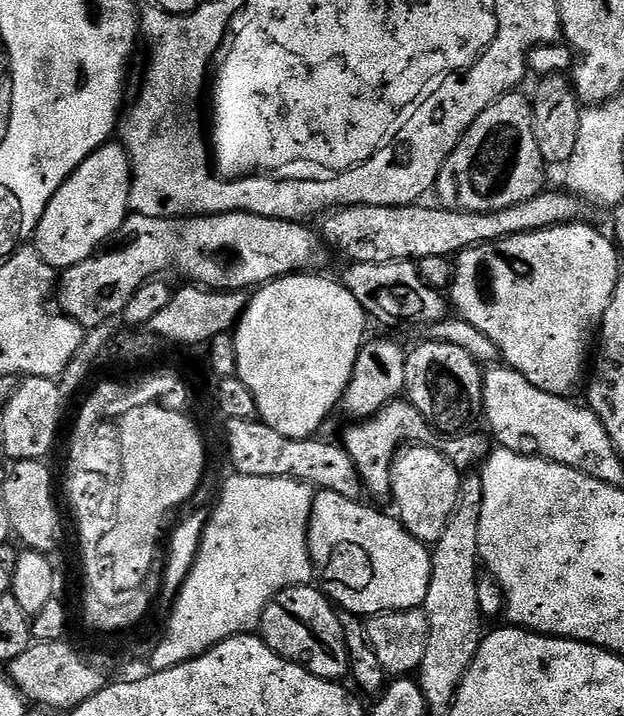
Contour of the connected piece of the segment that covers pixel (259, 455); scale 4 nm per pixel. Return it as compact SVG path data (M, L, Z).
M259 418L230 420L226 427L228 429L224 432L224 440L228 443L228 456L236 467L233 469L241 476L290 476L293 480L301 480L303 484L311 484L313 489L342 494L342 498L360 500L365 495L354 460L346 454L343 443L327 444L320 440L321 438L286 438L286 434L278 434L278 430L274 430Z

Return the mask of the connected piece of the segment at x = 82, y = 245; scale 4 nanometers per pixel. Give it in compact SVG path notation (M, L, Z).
M109 142L98 150L94 150L85 160L76 167L76 169L68 175L66 182L62 182L62 186L52 195L50 202L46 206L46 210L42 214L42 218L36 223L36 231L34 233L34 247L38 250L38 254L49 264L52 268L57 270L63 270L74 266L78 262L82 262L86 258L97 255L105 247L104 244L111 236L115 237L121 226L124 225L124 221L128 219L130 215L130 190L132 189L132 164L128 160L128 150L120 142Z

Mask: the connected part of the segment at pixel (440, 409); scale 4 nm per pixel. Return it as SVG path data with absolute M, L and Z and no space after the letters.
M425 339L425 344L420 344L416 349L408 352L408 361L406 362L406 382L404 383L404 392L409 404L413 404L422 414L422 418L437 433L448 432L444 434L460 434L468 428L477 419L481 419L484 410L484 378L482 375L482 365L462 346L454 346L450 342L438 342L437 340Z

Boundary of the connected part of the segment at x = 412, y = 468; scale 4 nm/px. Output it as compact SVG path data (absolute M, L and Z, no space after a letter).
M408 446L397 455L396 461L392 463L392 490L391 499L396 499L395 511L404 529L416 540L429 546L435 545L438 538L442 538L442 530L450 522L450 518L456 509L456 503L460 500L460 481L462 479L461 469L457 468L439 447L432 446Z

